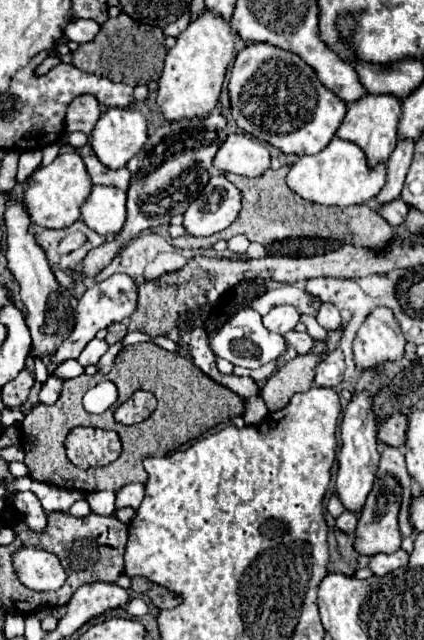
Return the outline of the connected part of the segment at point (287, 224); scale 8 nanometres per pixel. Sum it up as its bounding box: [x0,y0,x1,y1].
[171,166,395,250]

